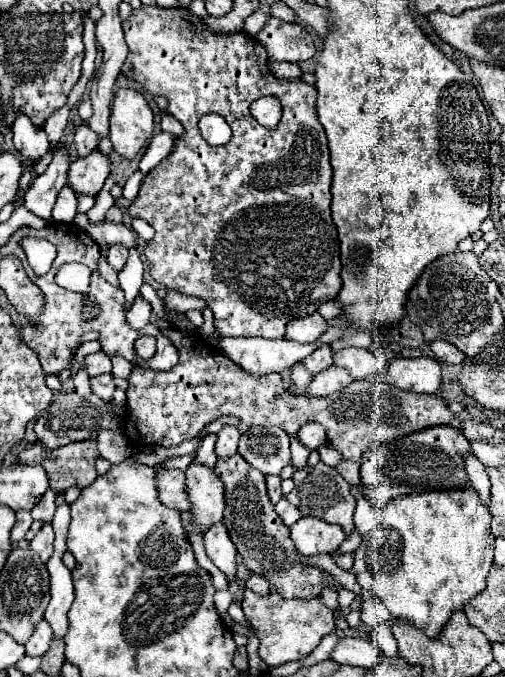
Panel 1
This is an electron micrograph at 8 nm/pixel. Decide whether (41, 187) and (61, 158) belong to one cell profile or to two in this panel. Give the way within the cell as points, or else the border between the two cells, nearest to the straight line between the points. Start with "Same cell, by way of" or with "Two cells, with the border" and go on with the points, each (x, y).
Same cell, by way of (52, 171)

